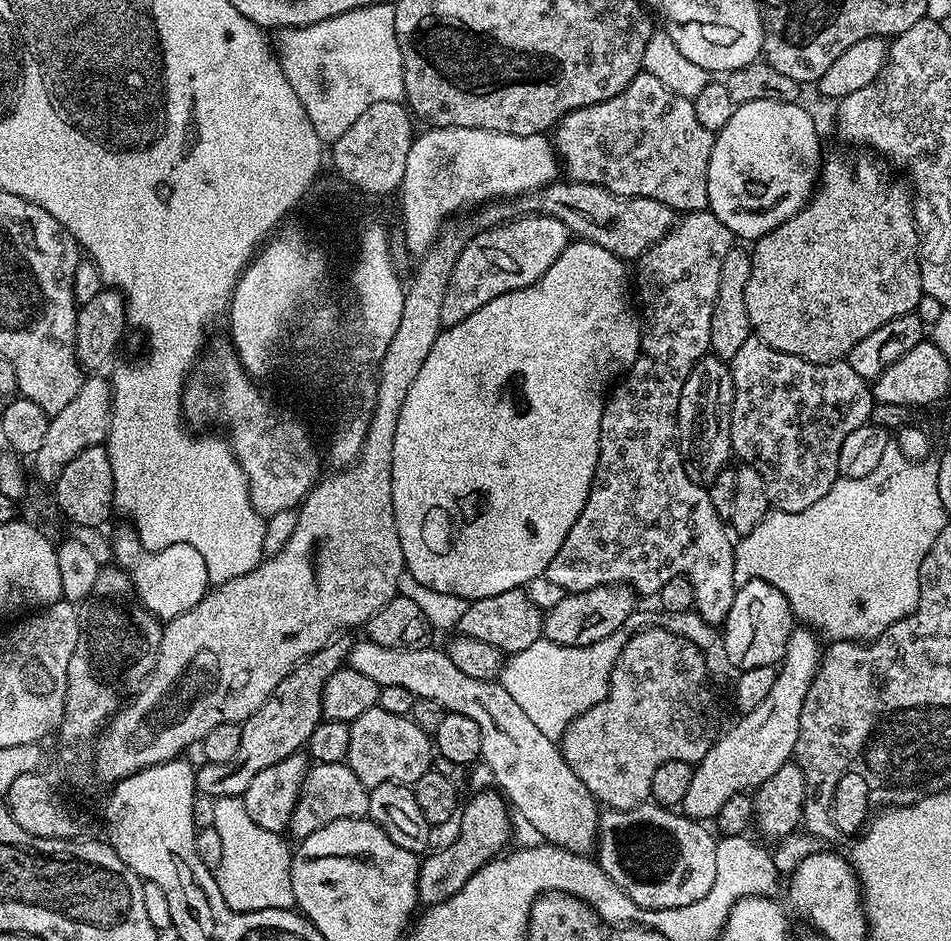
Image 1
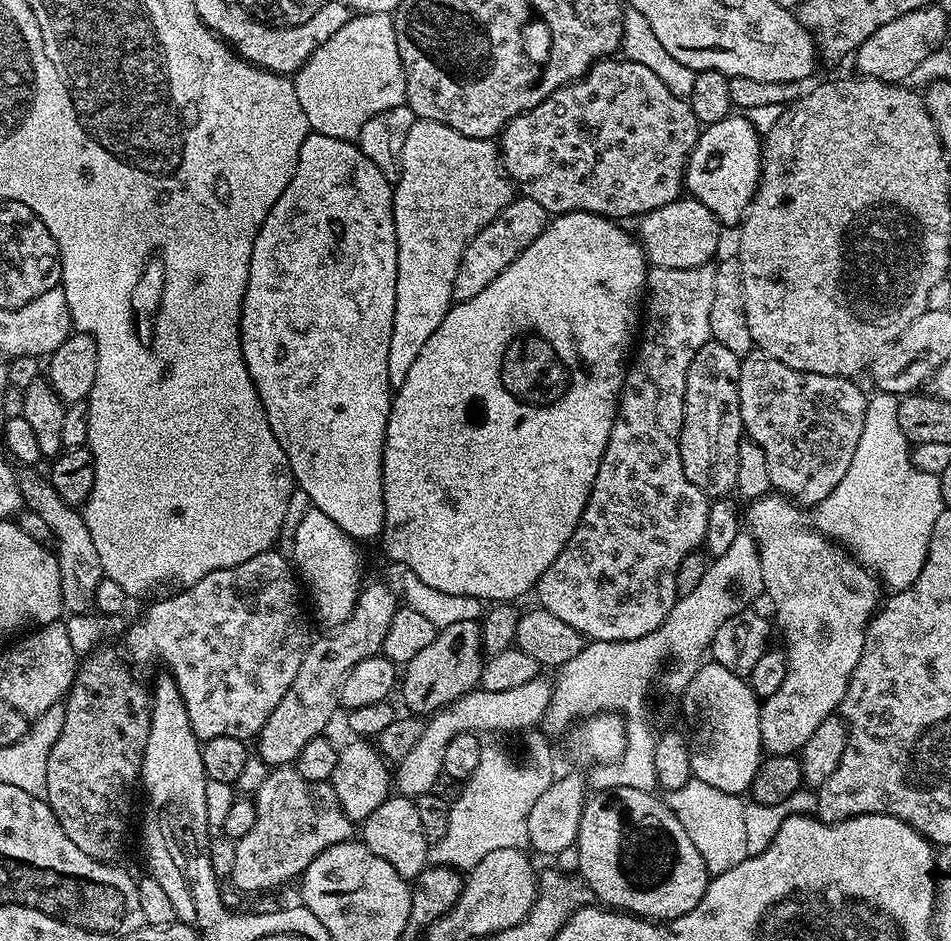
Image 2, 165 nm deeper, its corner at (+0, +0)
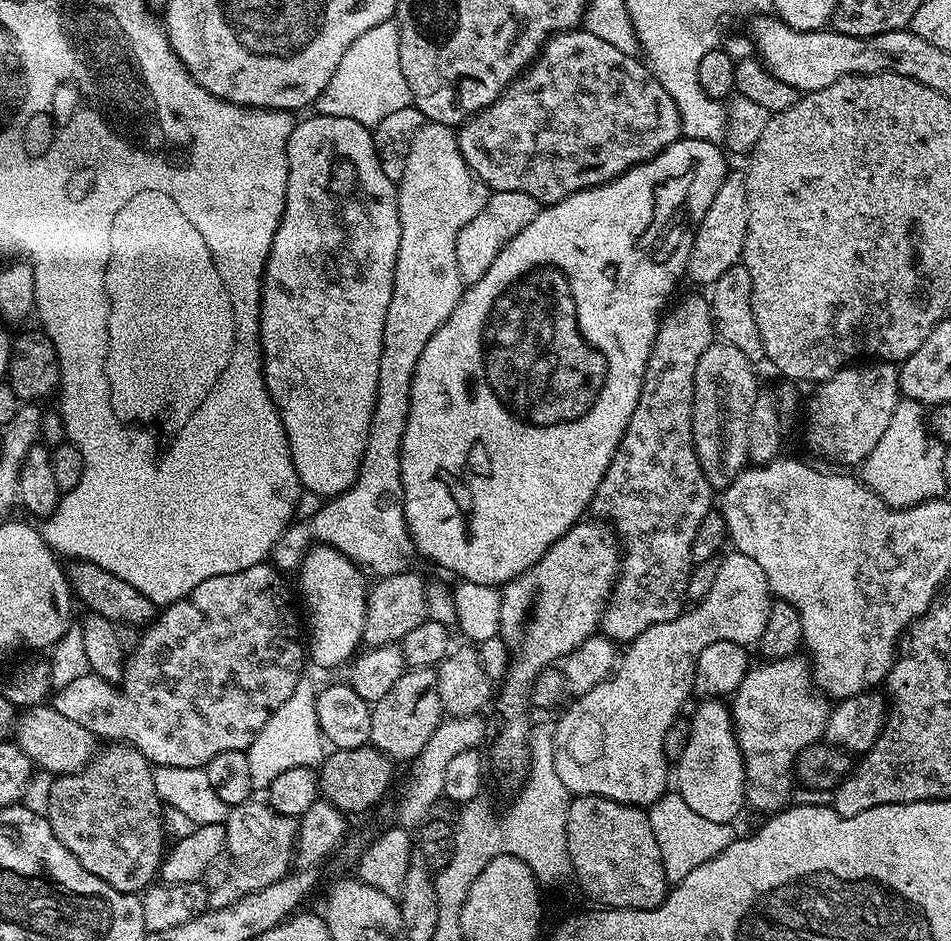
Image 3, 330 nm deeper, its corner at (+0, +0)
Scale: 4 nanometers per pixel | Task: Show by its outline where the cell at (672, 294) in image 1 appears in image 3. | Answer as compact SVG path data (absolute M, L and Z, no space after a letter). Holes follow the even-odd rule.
M688 296L681 304L674 304L660 321L660 329L656 332L654 346L646 362L638 406L634 406L634 414L630 414L622 442L602 482L598 482L598 490L590 505L591 515L601 522L607 522L616 533L622 553L616 585L612 588L608 603L604 605L604 613L600 615L599 631L613 642L630 642L638 638L642 630L650 630L650 626L670 622L680 615L686 604L688 579L694 567L694 533L702 523L702 518L706 518L706 514L714 508L714 490L710 482L706 482L706 474L702 474L692 437L694 370L698 370L698 358L702 358L702 354L706 354L714 342L712 310L709 301L700 296Z

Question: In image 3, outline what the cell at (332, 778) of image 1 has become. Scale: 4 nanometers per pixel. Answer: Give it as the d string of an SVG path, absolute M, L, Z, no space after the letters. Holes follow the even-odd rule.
M253 798L246 803L233 805L228 812L225 820L227 830L227 842L225 851L231 858L230 874L226 876L221 885L209 891L208 905L211 909L222 909L240 901L248 893L256 893L260 889L265 889L271 882L276 882L281 877L287 875L292 866L294 854L292 849L295 847L296 835L299 832L299 823L295 817L280 815L277 811L259 799Z

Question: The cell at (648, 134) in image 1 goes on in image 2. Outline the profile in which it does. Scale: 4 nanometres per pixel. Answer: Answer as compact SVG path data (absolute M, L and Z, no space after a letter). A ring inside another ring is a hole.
M609 58L599 60L585 76L572 84L554 90L554 94L538 102L538 106L523 112L520 116L515 116L498 137L498 151L508 179L518 189L519 195L538 202L538 206L542 206L542 210L546 210L549 214L589 212L595 216L606 216L610 220L624 222L627 216L639 218L645 216L650 210L658 210L658 206L666 206L670 202L681 199L685 191L684 172L688 169L688 159L698 142L701 131L702 125L698 122L698 118L694 118L694 110L688 105L687 99L678 94L670 94L666 82L662 82L662 78L654 74L654 70L649 70L647 66L642 66L638 62Z

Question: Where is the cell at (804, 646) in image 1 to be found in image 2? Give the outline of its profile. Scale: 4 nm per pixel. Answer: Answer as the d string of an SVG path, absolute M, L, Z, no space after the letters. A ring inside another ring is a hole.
M779 494L751 501L746 508L746 528L756 539L760 550L762 588L765 593L768 591L776 607L774 624L780 627L780 636L784 639L782 651L788 659L786 678L781 688L760 705L764 750L773 756L799 753L823 720L839 709L854 666L858 666L858 658L862 658L868 624L882 603L879 579L836 541L816 531L809 521L807 524L799 511L803 512L789 497Z

